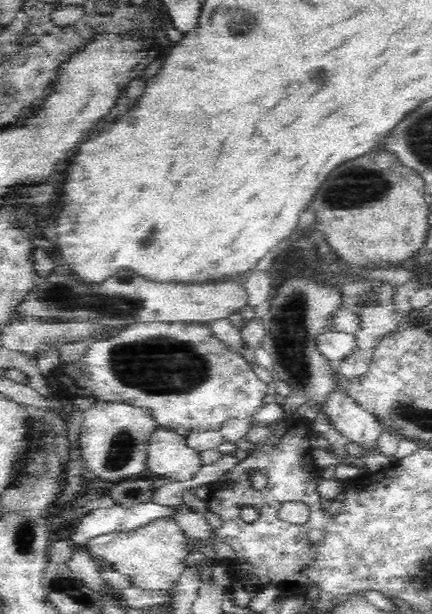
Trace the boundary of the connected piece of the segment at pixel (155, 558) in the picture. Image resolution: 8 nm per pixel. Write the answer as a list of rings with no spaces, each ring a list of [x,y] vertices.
[[[175,514],[163,516],[128,532],[99,535],[89,541],[86,547],[93,564],[103,558],[112,569],[128,575],[131,585],[149,590],[175,587],[186,568],[185,561],[193,551]]]

